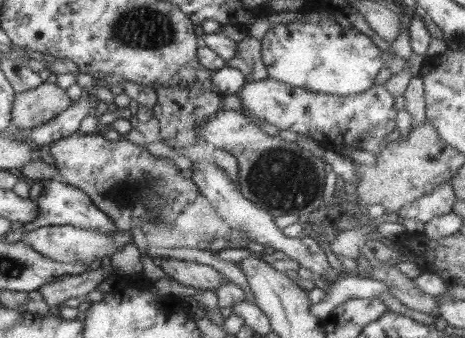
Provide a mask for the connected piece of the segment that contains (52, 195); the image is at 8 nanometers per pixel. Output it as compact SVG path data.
M60 177L52 180L43 180L42 196L36 199L38 214L36 218L24 225L21 228L27 233L43 226L58 226L71 224L77 228L91 228L98 232L111 233L116 229L116 225L112 219L103 213L92 202L92 199L81 189L76 189L73 185L65 183Z

